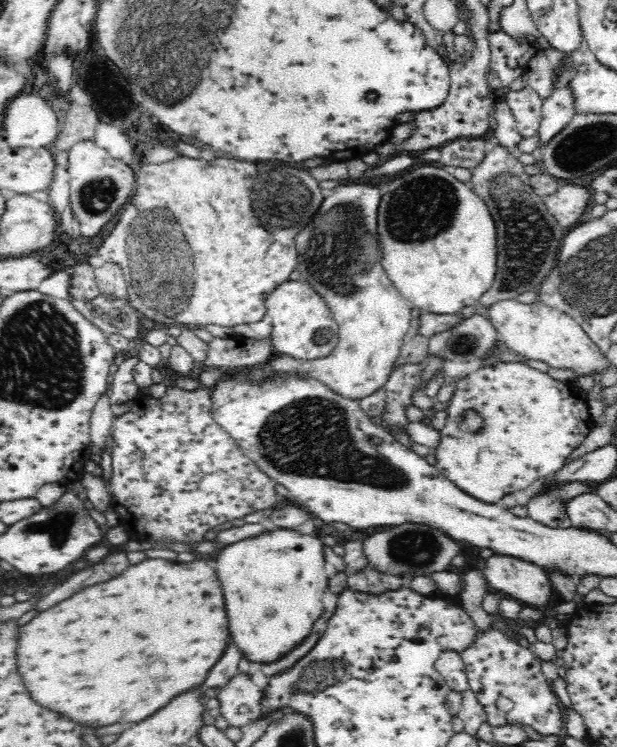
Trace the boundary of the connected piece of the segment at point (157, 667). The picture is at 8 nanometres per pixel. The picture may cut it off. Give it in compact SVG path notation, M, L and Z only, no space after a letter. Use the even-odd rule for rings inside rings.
M150 558L104 584L84 588L26 624L18 662L34 700L74 720L110 726L146 720L168 706L172 698L200 688L230 642L228 614L216 572L200 560L172 564L172 560Z

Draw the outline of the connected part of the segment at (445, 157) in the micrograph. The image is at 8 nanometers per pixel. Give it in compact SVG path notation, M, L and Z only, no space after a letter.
M456 139L438 148L440 158L437 164L441 166L454 166L454 168L468 168L472 171L489 152L486 152L486 142L479 139Z

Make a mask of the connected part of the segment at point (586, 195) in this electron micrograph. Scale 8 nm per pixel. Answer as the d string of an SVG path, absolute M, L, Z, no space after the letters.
M567 184L552 194L542 198L550 214L560 222L560 226L576 226L580 218L590 208L592 190L580 185Z

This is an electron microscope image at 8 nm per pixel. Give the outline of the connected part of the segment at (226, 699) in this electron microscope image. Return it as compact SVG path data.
M248 673L233 676L217 693L220 714L229 726L245 729L260 716L264 692L252 681Z

